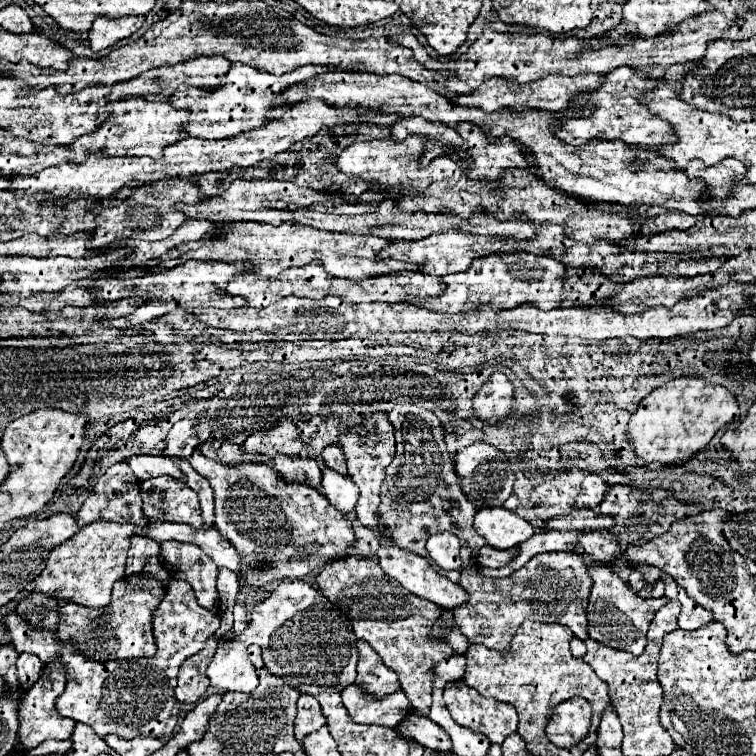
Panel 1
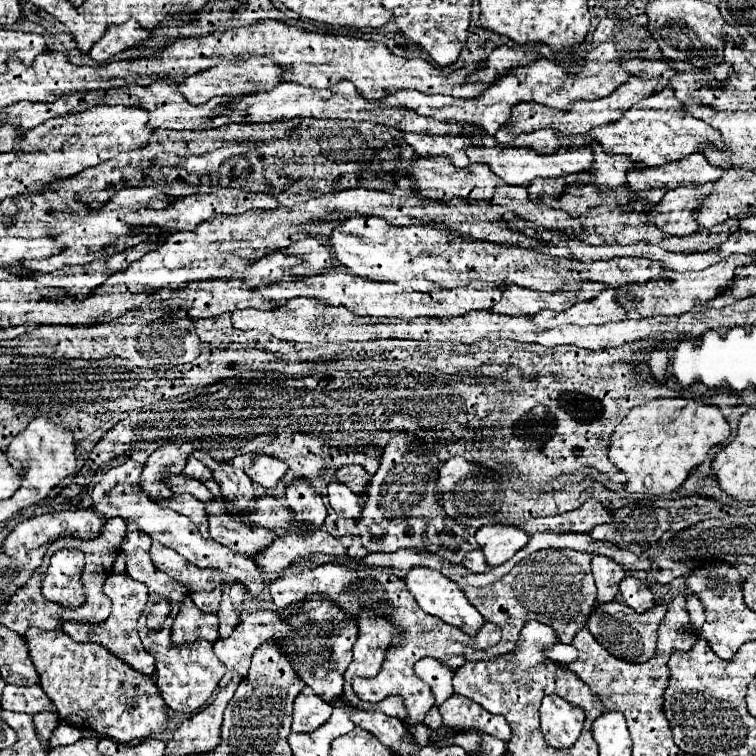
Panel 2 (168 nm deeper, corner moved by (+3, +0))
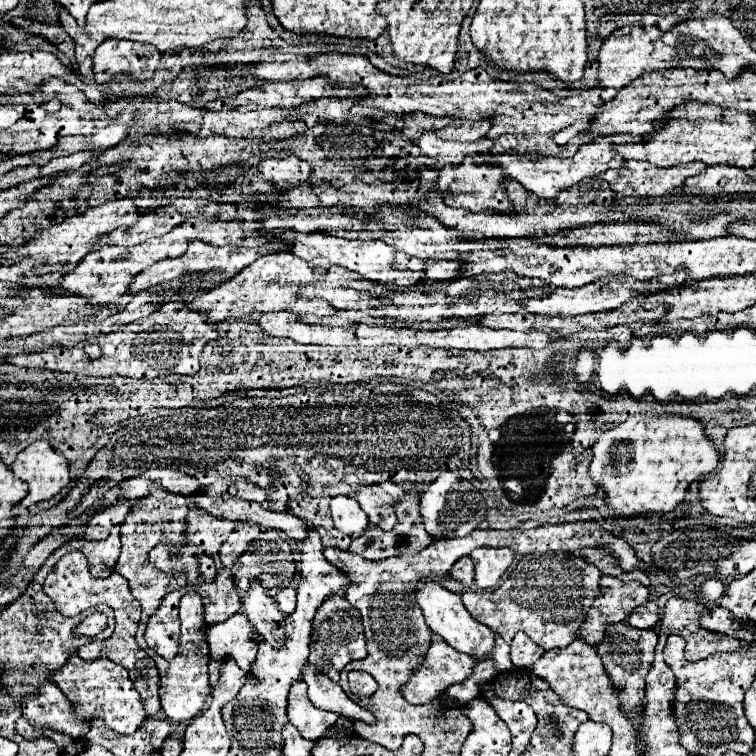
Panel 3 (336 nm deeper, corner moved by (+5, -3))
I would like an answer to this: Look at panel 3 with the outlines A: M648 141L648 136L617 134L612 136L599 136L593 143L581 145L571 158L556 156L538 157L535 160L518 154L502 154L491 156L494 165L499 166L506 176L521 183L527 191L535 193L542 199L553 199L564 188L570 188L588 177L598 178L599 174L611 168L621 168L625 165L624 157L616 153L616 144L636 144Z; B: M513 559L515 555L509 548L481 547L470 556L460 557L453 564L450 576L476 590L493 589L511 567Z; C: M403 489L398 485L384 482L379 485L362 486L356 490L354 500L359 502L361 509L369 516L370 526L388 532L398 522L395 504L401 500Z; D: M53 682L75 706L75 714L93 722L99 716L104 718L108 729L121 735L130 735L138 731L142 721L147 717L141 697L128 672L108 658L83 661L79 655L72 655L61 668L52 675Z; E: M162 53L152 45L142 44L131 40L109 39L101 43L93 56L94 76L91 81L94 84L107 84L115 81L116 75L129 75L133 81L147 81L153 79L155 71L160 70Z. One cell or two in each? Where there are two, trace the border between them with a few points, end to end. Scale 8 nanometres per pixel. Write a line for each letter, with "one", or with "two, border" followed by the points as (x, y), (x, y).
A: one
B: two, border (470, 556), (473, 564), (473, 587)
C: one
D: one
E: one

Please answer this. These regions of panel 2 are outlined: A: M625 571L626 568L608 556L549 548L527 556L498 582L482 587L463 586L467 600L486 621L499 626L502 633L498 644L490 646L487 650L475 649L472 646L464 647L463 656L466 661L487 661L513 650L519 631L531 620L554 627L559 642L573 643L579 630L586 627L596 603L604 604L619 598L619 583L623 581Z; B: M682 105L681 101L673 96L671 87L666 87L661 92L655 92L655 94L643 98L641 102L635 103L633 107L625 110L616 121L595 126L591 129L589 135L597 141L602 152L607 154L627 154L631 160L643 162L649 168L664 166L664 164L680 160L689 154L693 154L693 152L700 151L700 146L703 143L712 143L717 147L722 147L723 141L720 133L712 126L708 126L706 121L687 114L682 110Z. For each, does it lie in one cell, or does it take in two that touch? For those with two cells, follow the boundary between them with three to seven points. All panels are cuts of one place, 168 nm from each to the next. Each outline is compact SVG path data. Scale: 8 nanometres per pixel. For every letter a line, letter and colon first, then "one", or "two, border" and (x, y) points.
A: two, border (592, 555), (589, 564), (596, 587), (596, 602)
B: one

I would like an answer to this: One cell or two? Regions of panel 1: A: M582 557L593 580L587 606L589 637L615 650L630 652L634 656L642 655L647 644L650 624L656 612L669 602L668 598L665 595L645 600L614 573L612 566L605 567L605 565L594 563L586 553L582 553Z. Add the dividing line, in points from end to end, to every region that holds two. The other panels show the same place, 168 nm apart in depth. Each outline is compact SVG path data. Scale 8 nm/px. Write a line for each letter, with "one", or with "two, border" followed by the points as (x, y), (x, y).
A: one

